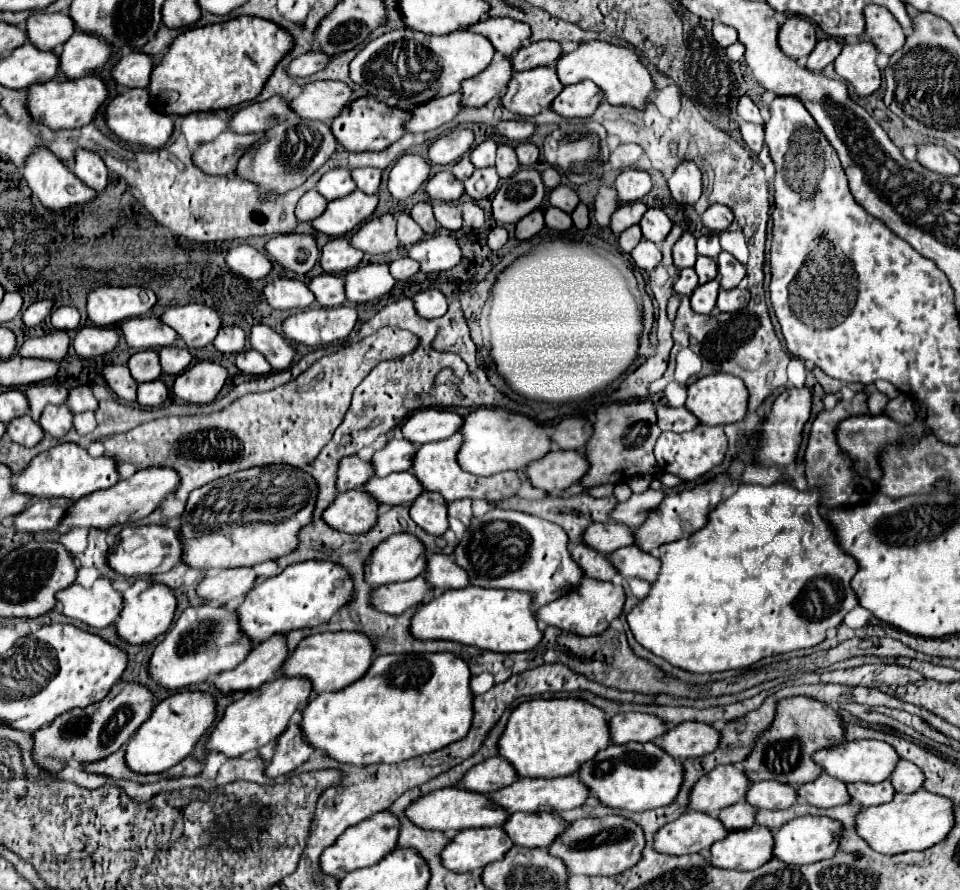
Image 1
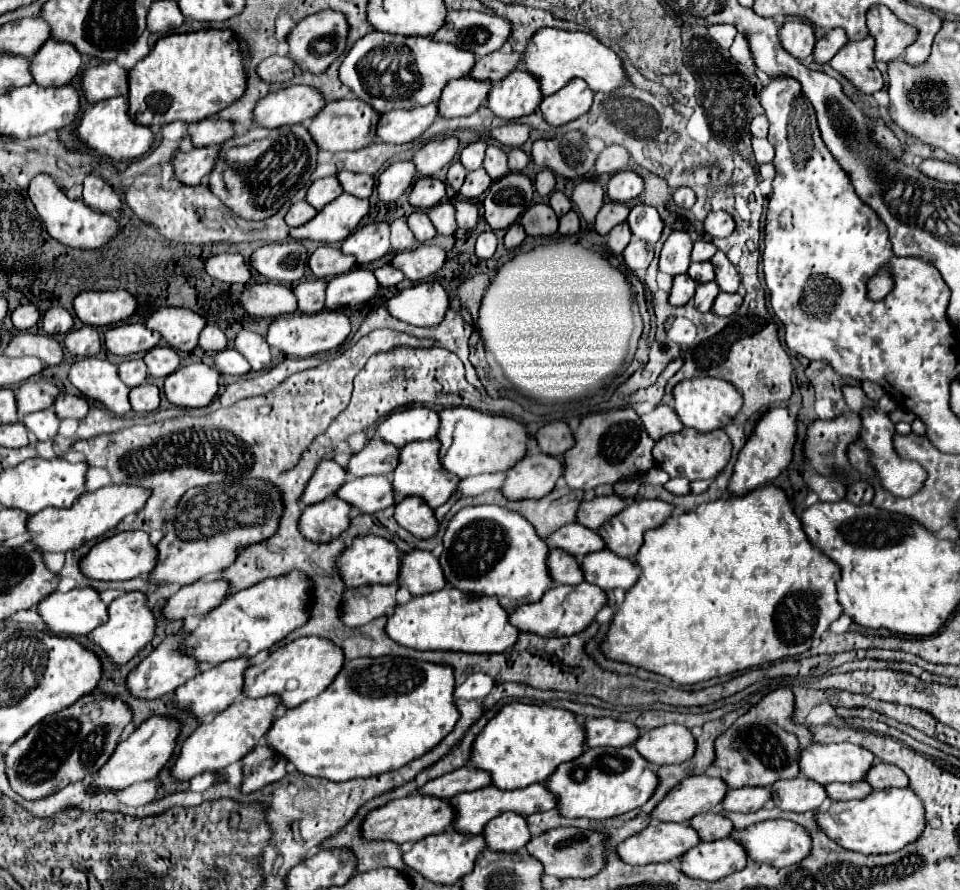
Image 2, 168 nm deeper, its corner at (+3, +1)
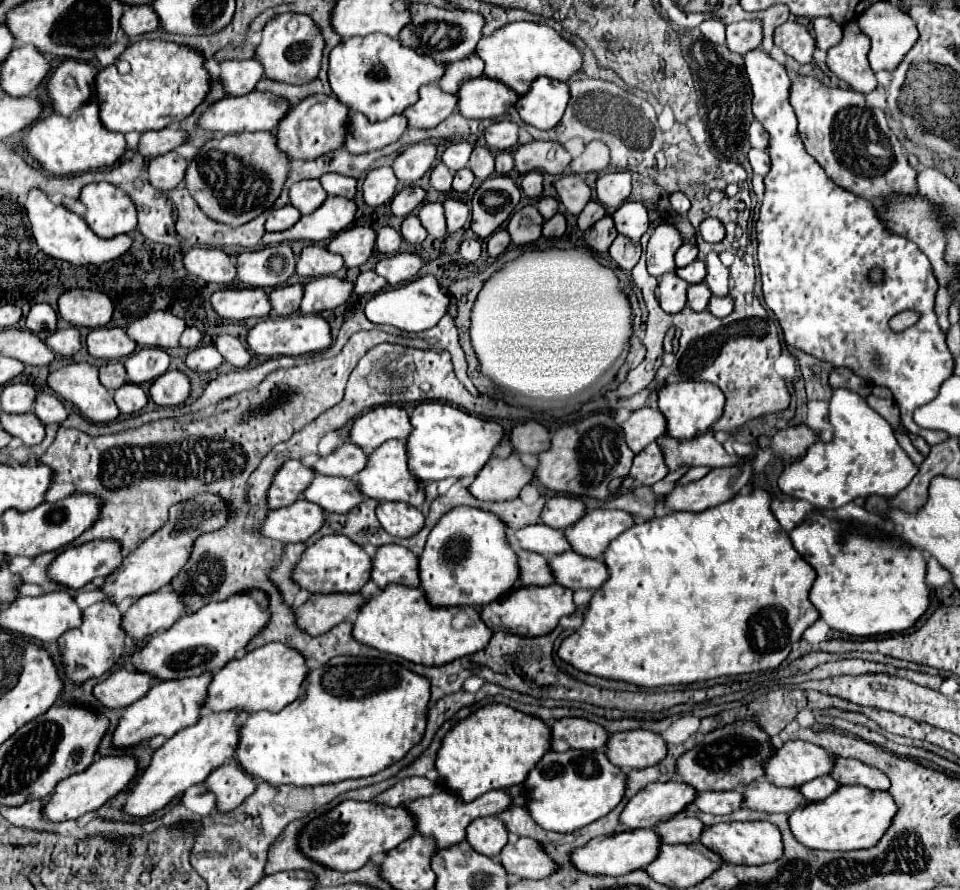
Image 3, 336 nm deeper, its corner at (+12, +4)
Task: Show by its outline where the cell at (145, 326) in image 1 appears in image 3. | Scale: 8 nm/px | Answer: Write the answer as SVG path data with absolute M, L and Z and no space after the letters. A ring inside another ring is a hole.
M96 328L86 336L86 350L96 360L122 360L136 350L136 342L128 340L124 328Z

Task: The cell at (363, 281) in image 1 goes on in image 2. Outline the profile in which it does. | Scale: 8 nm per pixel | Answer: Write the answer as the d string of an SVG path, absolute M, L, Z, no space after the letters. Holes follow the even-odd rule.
M353 269L337 275L327 283L327 309L341 309L369 301L377 295L379 281L371 269Z

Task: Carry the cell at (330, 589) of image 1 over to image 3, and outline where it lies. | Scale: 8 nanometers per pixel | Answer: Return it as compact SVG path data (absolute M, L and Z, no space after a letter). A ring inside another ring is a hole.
M240 592L224 602L212 602L194 614L182 616L172 628L158 632L146 646L130 656L130 668L150 674L154 680L180 680L216 672L242 650L268 620L268 604L262 592Z

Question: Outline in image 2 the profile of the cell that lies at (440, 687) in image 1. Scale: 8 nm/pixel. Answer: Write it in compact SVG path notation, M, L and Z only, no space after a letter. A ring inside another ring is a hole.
M405 657L351 659L321 695L277 717L267 733L267 743L273 745L277 753L285 755L297 771L331 781L349 781L355 777L373 777L385 771L395 771L425 755L425 751L431 751L455 729L459 711L453 701L453 691L455 669L451 665Z

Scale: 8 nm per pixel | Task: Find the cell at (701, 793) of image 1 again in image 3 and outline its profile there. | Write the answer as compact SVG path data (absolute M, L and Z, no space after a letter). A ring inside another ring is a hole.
M654 782L628 800L620 822L632 830L652 828L682 812L696 798L696 790L684 782Z

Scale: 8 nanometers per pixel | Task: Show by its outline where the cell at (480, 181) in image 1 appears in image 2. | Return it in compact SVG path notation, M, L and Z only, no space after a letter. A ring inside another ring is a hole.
M481 167L481 169L473 171L473 173L467 173L467 179L465 179L465 183L461 185L459 193L461 193L463 197L467 197L467 199L477 199L481 193L485 193L485 191L489 189L491 183L493 183L491 177L489 177L489 175L483 171L483 167Z

